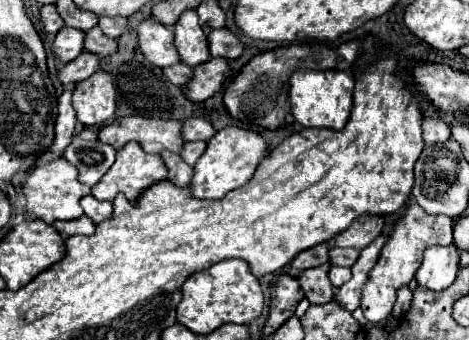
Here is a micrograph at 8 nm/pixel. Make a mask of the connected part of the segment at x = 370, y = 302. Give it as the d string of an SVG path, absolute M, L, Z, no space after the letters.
M409 203L407 209L393 223L393 231L381 249L377 265L369 273L369 279L361 291L361 309L365 313L365 319L379 323L391 315L391 309L397 299L397 289L409 285L409 281L415 277L423 261L423 251L429 245L439 243L443 245L453 243L453 221L447 215L429 215L427 211L421 211L417 203Z

